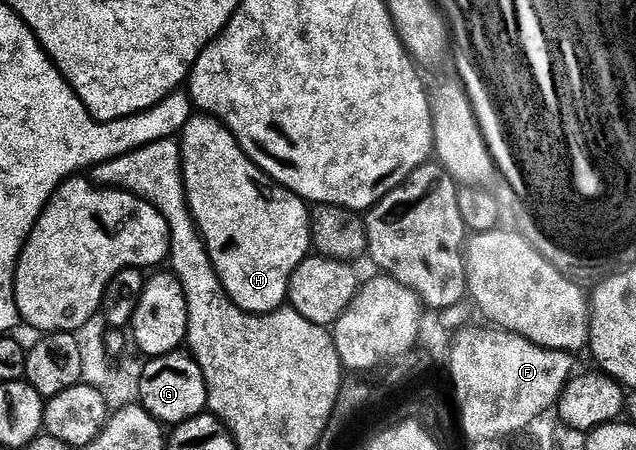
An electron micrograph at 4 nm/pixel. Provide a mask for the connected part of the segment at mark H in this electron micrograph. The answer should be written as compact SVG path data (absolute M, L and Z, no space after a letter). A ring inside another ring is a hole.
M193 114L179 133L178 143L184 156L184 188L188 192L188 206L208 247L208 256L216 268L224 293L243 312L263 314L285 307L290 278L301 262L308 259L308 247L314 239L309 205L295 192L270 179L247 156L240 141L224 125L224 121L215 116Z

